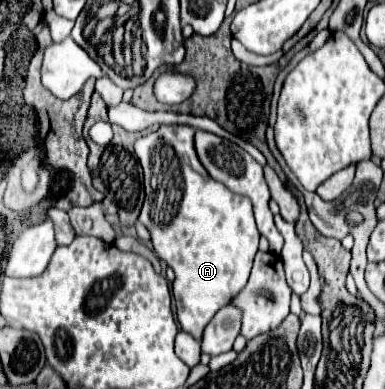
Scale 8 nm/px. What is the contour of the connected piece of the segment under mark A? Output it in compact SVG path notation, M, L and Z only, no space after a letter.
M160 126L150 136L140 138L134 144L134 150L144 168L146 188L146 198L138 220L150 230L154 252L158 254L158 258L162 258L174 270L171 292L180 328L200 340L200 334L214 318L214 314L222 306L230 304L248 282L260 238L254 224L252 204L248 198L230 192L224 184L212 180L208 174L200 174L192 168L192 162L198 160L194 154L196 150L192 126Z

